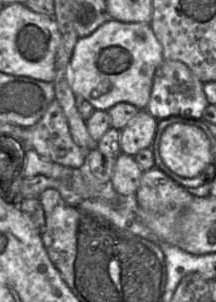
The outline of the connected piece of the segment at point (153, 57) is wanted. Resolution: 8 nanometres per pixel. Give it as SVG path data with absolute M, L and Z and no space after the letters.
M110 19L91 35L76 42L70 61L71 88L75 95L86 99L97 110L108 111L115 104L127 102L146 110L156 71L163 63L163 48L150 24L129 23Z

